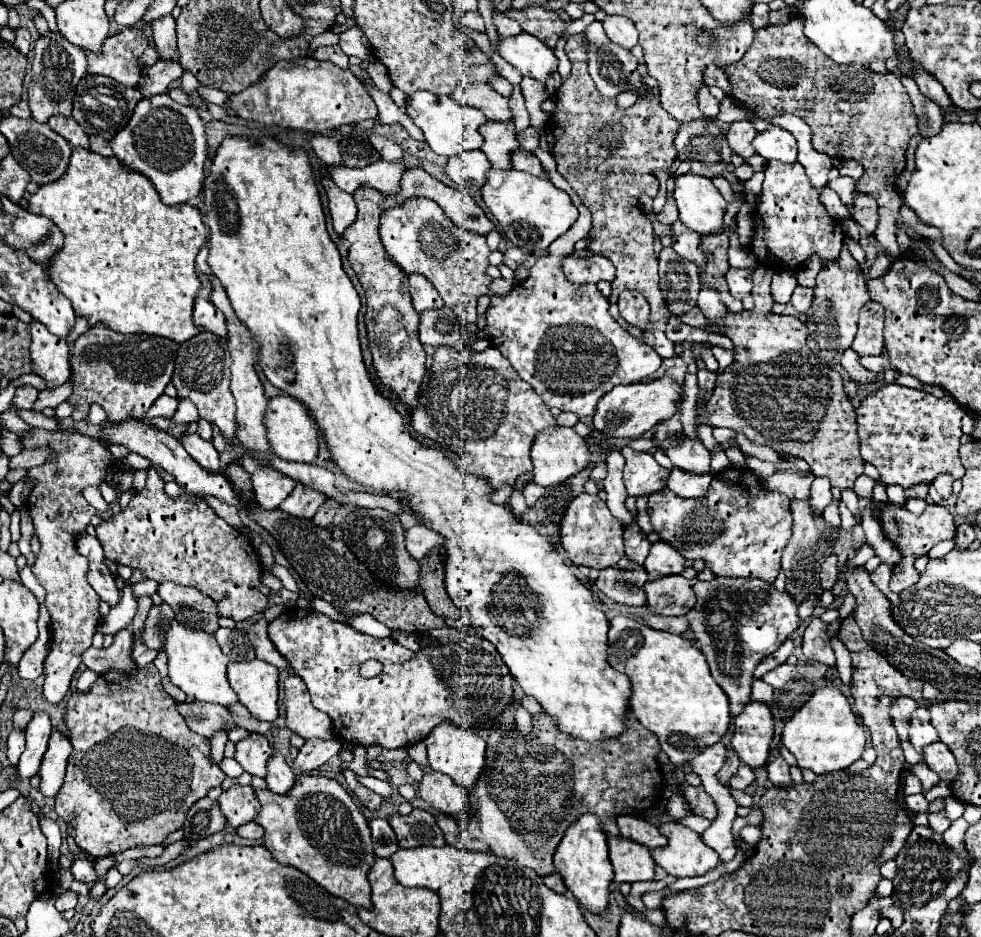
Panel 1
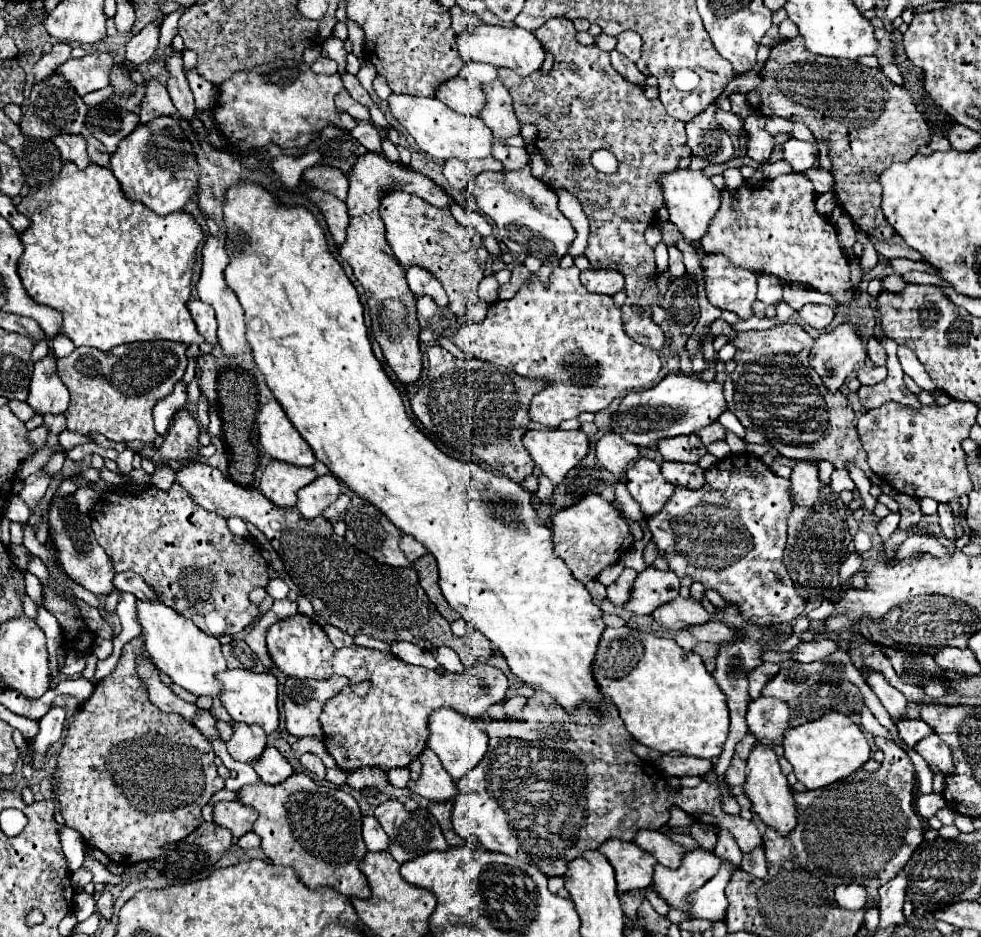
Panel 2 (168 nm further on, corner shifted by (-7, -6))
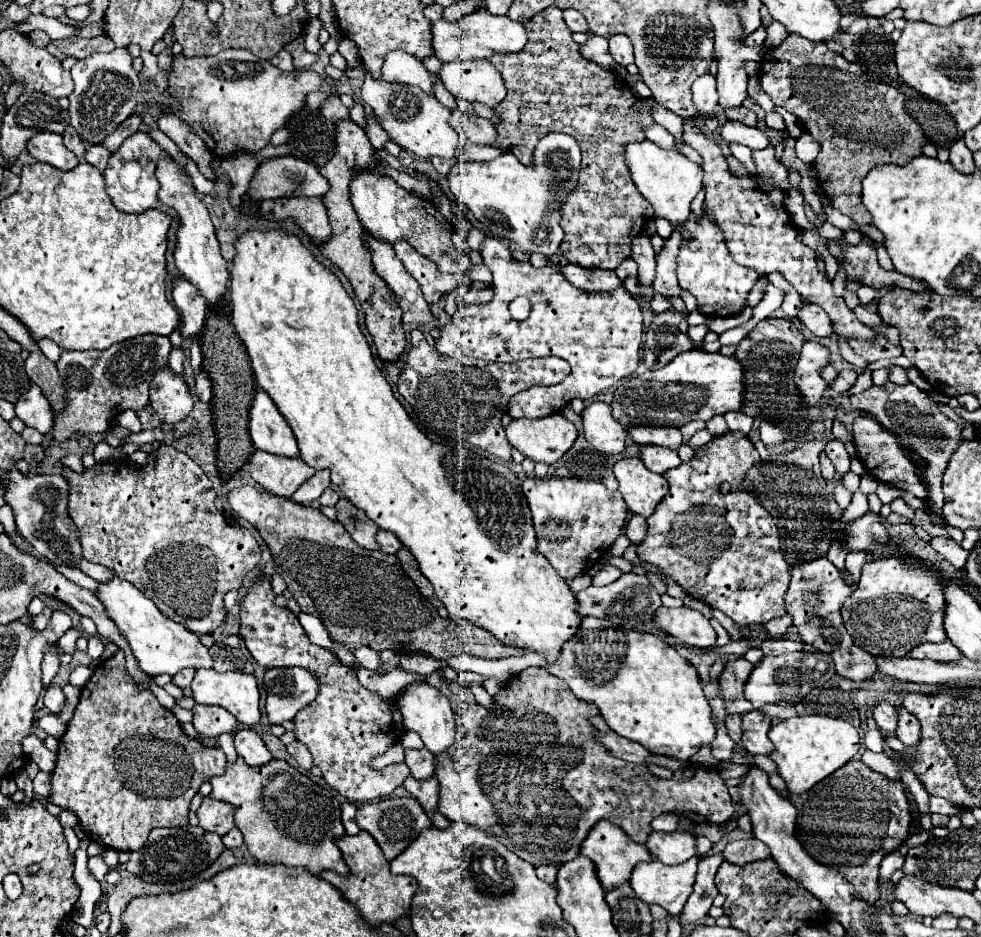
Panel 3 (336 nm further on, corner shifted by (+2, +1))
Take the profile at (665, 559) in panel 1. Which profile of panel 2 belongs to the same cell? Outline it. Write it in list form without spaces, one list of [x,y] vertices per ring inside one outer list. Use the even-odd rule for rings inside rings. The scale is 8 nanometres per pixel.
[[[646,568],[634,580],[630,598],[624,604],[624,608],[630,610],[632,614],[648,616],[658,606],[668,604],[668,600],[676,600],[678,590],[680,590],[680,578],[672,570],[660,572],[656,568]]]

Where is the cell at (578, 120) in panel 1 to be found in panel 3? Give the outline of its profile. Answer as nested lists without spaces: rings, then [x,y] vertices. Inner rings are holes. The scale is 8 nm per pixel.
[[[549,7],[537,13],[525,23],[525,29],[529,31],[529,41],[521,53],[491,57],[491,65],[499,69],[507,87],[507,97],[501,101],[501,105],[497,105],[497,113],[503,117],[503,125],[497,127],[497,147],[503,151],[511,149],[523,165],[529,165],[533,161],[531,147],[535,147],[549,133],[571,133],[579,141],[583,153],[581,177],[559,209],[561,227],[565,231],[561,253],[569,259],[569,263],[581,267],[615,269],[621,261],[631,257],[633,239],[643,231],[647,219],[653,217],[653,207],[637,191],[625,163],[625,147],[635,141],[645,141],[645,127],[655,123],[653,109],[649,107],[653,105],[653,99],[635,97],[623,79],[615,77],[615,73],[609,73],[609,69],[603,69],[601,65],[585,59],[579,53],[579,43],[573,41],[573,33],[567,29],[561,17],[561,9]]]

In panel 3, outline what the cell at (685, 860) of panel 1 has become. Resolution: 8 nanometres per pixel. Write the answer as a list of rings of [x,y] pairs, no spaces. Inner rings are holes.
[[[691,857],[689,861],[685,861],[681,865],[665,865],[661,861],[641,863],[641,865],[635,865],[629,883],[631,883],[633,891],[637,893],[637,897],[641,901],[657,903],[663,909],[667,909],[673,917],[679,917],[687,897],[693,893],[693,883],[695,883],[695,875],[697,875],[697,863],[699,863],[699,857]]]

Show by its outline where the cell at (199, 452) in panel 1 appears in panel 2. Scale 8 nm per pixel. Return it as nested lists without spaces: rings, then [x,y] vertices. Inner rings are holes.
[[[180,408],[174,414],[172,426],[164,438],[162,448],[154,450],[154,448],[144,448],[140,452],[140,456],[154,460],[158,466],[166,464],[166,462],[174,462],[178,458],[188,458],[188,456],[196,456],[196,448],[198,444],[198,434],[200,434],[200,424],[198,420],[188,412],[188,408]]]

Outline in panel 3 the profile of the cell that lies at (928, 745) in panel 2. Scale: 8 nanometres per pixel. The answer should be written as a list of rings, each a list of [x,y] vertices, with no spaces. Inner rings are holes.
[[[897,707],[897,709],[901,709],[901,721],[897,725],[895,735],[905,745],[917,745],[921,741],[921,725],[919,725],[919,721],[911,713],[907,713],[903,707]]]

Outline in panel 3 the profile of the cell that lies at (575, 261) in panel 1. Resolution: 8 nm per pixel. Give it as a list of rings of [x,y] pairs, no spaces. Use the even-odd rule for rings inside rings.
[[[569,263],[561,267],[561,273],[569,283],[585,291],[609,291],[621,285],[621,279],[615,275],[615,271],[609,269],[581,269],[581,265]]]

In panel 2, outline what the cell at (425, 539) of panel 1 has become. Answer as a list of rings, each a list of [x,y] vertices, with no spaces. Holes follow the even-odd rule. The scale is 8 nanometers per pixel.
[[[404,536],[404,538],[400,540],[400,548],[402,548],[404,556],[406,556],[410,562],[414,562],[414,560],[418,560],[420,556],[426,554],[426,548],[424,548],[422,544],[418,544],[412,536]]]

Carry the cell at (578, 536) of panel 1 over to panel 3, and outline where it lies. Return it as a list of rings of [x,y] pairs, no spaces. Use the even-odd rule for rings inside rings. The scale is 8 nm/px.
[[[525,479],[523,493],[527,497],[529,509],[533,513],[533,525],[537,533],[537,549],[541,555],[549,559],[549,563],[557,569],[557,573],[571,581],[579,573],[585,573],[599,557],[607,555],[613,541],[623,533],[625,521],[629,519],[629,509],[619,491],[607,491],[599,481],[579,481],[579,479]]]

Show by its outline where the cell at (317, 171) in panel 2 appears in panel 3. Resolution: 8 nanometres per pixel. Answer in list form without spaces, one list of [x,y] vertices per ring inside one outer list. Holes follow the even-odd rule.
[[[275,157],[265,161],[251,179],[249,195],[253,199],[275,197],[323,197],[329,191],[329,181],[319,173],[319,167],[297,157]]]

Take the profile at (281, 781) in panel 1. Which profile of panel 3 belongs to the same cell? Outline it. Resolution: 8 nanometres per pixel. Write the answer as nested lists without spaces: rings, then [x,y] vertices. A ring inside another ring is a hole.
[[[241,729],[235,735],[235,749],[237,753],[245,759],[245,763],[249,767],[261,767],[267,765],[273,755],[269,753],[269,749],[265,747],[263,739],[253,731],[253,729]]]

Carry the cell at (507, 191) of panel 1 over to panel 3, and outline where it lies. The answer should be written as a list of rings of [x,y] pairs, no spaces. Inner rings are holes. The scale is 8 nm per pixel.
[[[549,133],[537,145],[535,163],[531,167],[521,165],[517,161],[517,157],[509,151],[501,153],[497,159],[487,161],[487,163],[461,161],[449,173],[449,187],[451,187],[451,193],[455,195],[456,203],[469,207],[471,213],[475,215],[475,219],[487,227],[487,233],[491,233],[491,237],[507,239],[527,253],[543,253],[545,251],[547,253],[545,257],[551,257],[559,251],[559,245],[563,241],[563,229],[559,225],[559,203],[565,199],[567,187],[571,187],[575,183],[575,177],[567,175],[571,171],[565,171],[565,165],[569,161],[567,155],[575,155],[575,177],[579,177],[581,151],[579,151],[577,141],[571,135],[565,135],[565,133]]]

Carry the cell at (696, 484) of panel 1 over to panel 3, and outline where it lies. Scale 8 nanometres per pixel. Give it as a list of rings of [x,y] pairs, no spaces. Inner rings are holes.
[[[643,445],[641,447],[641,459],[647,465],[649,471],[663,475],[665,471],[679,467],[681,459],[677,455],[677,451],[673,449],[661,449],[657,445]]]

